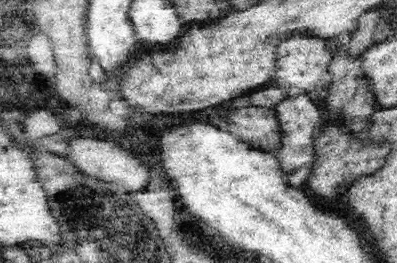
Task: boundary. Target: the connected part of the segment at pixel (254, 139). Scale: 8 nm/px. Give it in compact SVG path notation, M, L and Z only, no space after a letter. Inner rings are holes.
M261 106L237 108L227 114L229 132L239 140L255 146L257 150L273 152L279 144L279 124L275 110Z

